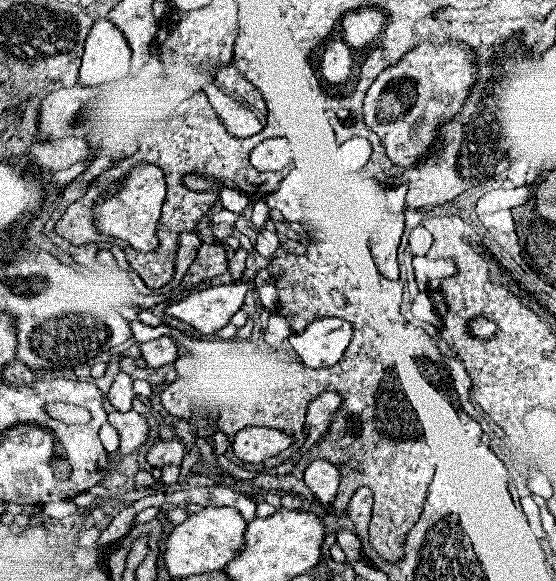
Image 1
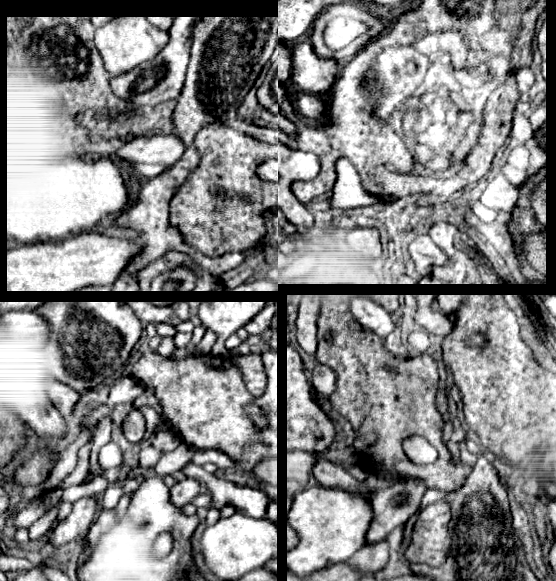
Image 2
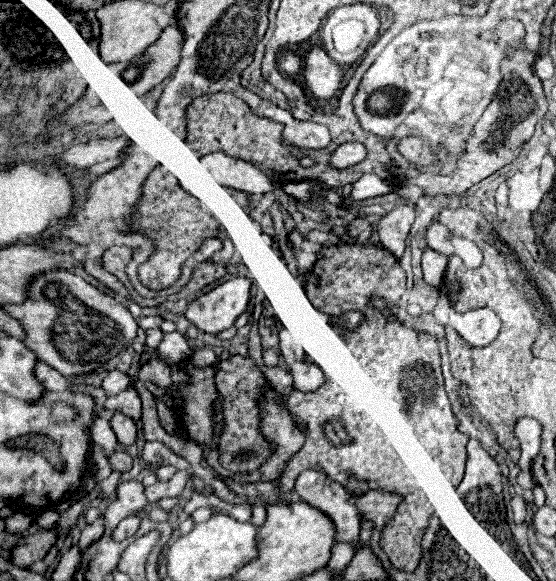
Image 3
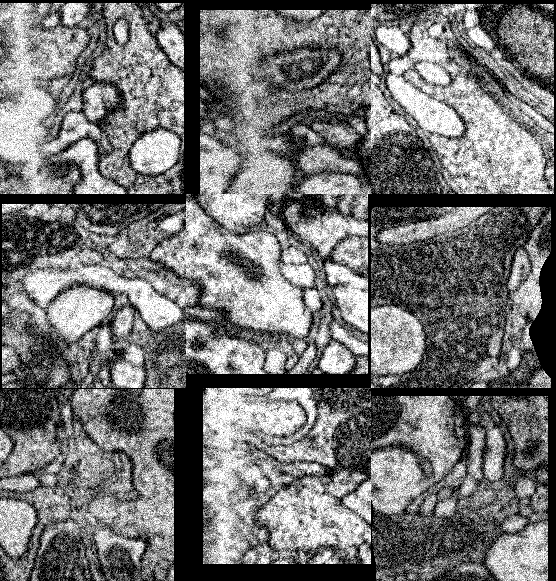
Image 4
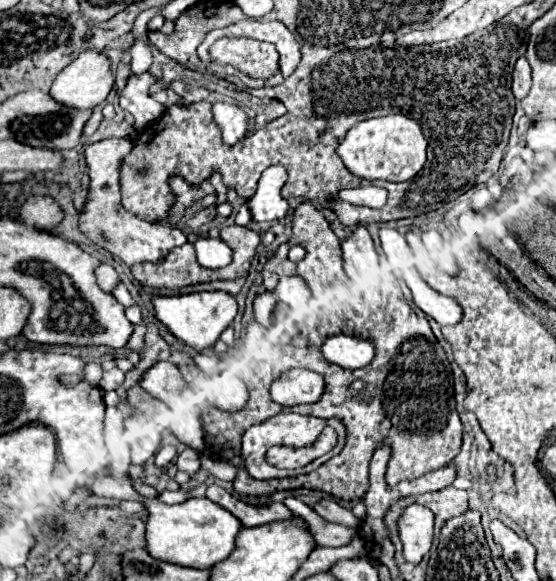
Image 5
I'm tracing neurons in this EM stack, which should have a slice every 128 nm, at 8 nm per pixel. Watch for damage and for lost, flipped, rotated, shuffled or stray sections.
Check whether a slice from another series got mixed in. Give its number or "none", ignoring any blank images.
none

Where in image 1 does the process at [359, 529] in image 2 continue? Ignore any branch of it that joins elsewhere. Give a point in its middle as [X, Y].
[289, 545]

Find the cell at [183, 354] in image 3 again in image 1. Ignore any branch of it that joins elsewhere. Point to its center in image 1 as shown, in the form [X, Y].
[163, 352]

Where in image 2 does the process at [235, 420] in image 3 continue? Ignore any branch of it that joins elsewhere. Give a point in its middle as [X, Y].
[255, 379]

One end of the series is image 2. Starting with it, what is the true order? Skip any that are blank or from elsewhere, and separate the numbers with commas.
2, 3, 1, 5, 4

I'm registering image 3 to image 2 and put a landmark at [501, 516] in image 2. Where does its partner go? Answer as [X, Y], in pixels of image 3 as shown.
[500, 504]

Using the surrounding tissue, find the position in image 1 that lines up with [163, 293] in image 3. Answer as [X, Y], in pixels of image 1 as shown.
[155, 292]

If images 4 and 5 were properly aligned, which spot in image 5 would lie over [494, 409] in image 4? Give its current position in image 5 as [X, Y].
[122, 399]

